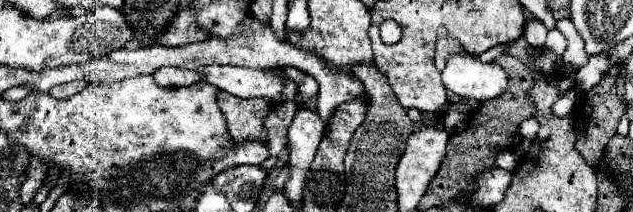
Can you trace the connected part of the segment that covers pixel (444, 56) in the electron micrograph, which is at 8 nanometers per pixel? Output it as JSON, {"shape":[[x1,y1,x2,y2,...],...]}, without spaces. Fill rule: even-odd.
{"shape":[[445,37,439,39,439,41,437,41,437,53,435,53,437,69,443,71,447,59,449,59,451,55,457,55,457,53,465,53,465,49,459,45,459,41,455,41,455,39,445,39]]}

